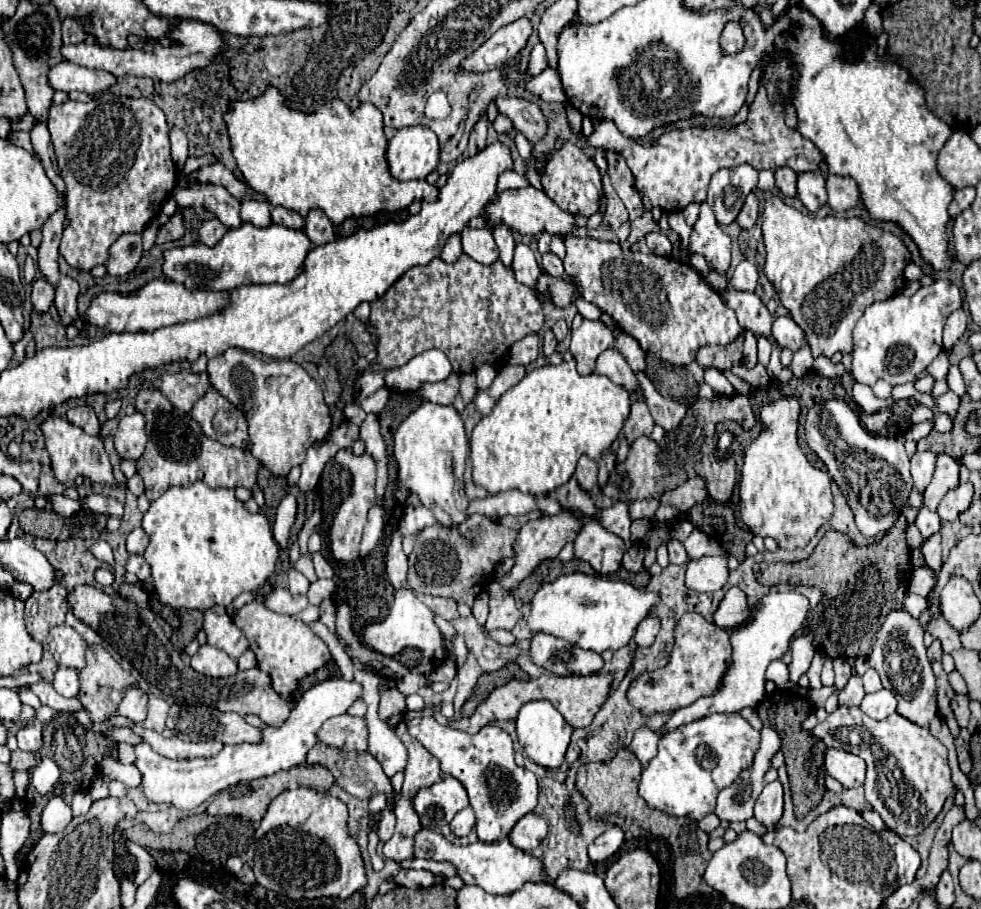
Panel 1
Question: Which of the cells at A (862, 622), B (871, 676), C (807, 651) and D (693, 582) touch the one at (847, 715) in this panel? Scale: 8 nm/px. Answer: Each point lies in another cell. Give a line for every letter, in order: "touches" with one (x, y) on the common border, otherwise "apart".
A: apart
B: apart
C: apart
D: apart

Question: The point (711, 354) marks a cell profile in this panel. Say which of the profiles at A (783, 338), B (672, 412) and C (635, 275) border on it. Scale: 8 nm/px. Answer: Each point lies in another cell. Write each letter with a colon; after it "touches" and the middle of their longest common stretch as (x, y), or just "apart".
A: apart
B: apart
C: touches (715, 345)

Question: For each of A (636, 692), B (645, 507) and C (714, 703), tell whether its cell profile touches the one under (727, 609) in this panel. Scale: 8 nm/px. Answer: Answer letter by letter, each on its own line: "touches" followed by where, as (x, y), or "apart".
A: touches (718, 627)
B: apart
C: touches (745, 623)

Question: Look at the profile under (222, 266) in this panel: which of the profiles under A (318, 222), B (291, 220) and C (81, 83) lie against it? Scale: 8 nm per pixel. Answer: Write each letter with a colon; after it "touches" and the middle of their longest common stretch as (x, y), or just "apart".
A: touches (308, 238)
B: touches (287, 227)
C: apart

